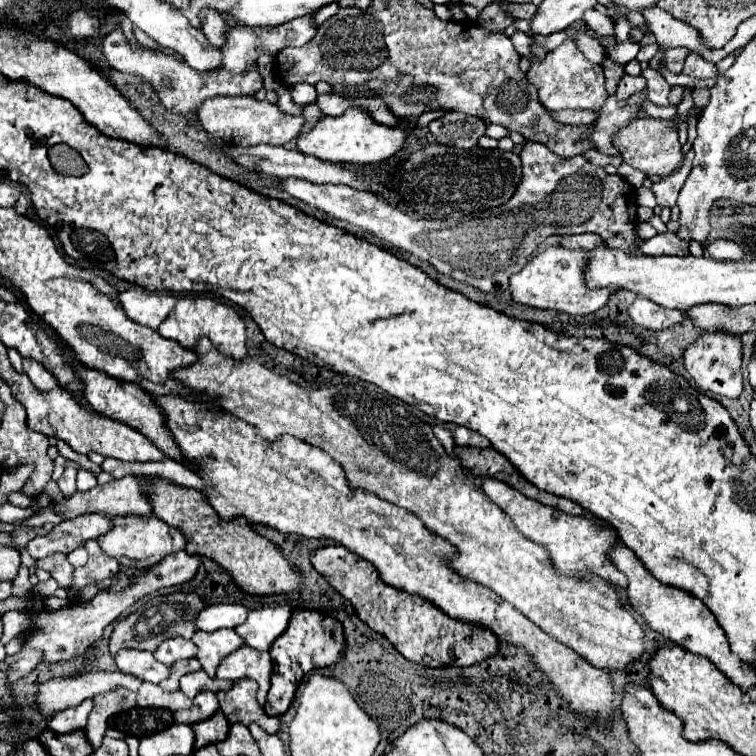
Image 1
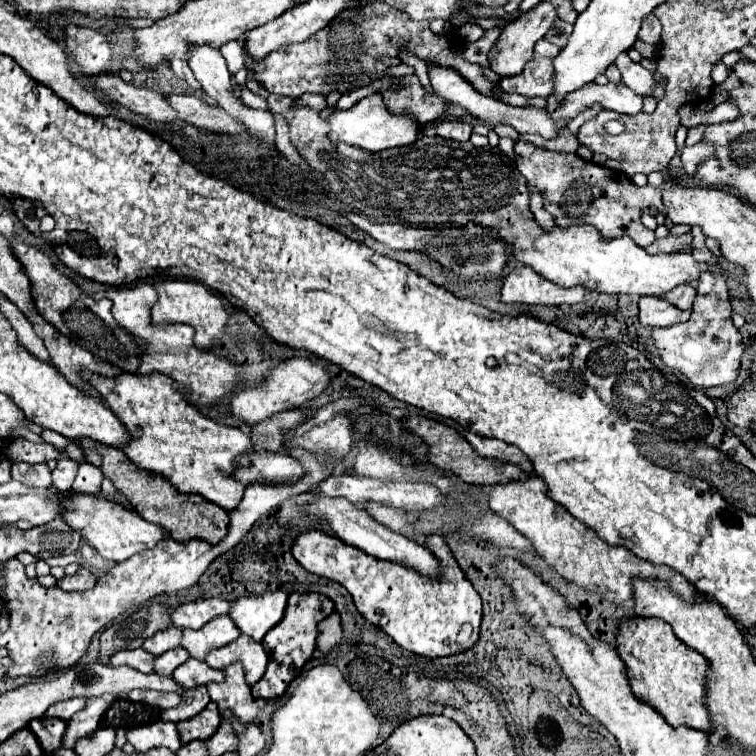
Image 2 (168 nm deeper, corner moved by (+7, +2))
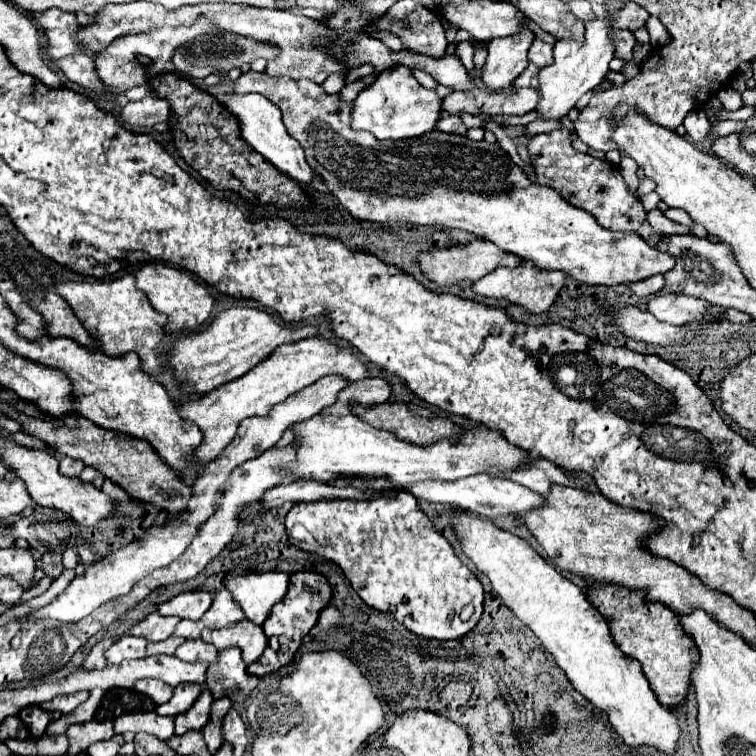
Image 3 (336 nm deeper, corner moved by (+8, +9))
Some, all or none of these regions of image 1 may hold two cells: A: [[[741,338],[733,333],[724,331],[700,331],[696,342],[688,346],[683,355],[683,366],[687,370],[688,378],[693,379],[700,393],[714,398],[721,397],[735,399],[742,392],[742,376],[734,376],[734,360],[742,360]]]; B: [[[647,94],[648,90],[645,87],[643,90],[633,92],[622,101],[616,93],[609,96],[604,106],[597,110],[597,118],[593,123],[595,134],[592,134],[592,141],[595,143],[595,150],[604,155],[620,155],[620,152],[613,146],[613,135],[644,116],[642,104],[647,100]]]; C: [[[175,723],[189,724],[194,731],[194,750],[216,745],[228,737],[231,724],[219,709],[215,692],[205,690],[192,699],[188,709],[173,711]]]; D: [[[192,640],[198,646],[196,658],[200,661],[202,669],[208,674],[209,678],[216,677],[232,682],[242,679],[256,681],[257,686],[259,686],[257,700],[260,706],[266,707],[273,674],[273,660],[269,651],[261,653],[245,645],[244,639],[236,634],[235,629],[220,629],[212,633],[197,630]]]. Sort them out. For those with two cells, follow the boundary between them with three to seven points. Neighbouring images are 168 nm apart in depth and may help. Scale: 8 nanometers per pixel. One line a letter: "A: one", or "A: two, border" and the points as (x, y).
A: one
B: one
C: two, border (219, 709), (209, 717), (196, 721), (191, 725)
D: two, border (245, 645), (241, 645), (232, 651), (219, 664), (215, 676)

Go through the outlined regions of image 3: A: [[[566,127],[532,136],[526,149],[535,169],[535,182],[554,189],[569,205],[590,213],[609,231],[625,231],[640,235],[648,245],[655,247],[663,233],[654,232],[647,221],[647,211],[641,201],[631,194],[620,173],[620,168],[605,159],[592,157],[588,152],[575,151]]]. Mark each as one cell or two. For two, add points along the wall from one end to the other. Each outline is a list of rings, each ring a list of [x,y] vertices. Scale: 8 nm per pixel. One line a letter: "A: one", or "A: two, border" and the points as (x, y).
A: one

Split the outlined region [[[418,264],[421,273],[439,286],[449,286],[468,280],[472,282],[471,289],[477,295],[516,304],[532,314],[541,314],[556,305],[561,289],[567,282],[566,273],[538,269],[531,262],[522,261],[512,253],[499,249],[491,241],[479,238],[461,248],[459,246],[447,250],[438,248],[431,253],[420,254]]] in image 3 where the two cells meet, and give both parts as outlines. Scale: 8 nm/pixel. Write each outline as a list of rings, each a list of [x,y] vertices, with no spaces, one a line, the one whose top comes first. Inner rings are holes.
[[[474,239],[463,247],[453,247],[447,250],[437,249],[431,253],[424,253],[418,256],[418,264],[421,267],[421,273],[425,274],[428,280],[431,280],[439,286],[456,284],[468,280],[468,282],[478,281],[484,275],[488,275],[493,269],[498,267],[514,268],[520,265],[522,260],[512,253],[504,252],[497,245],[488,240]]]
[[[522,261],[514,268],[498,267],[498,269],[493,269],[488,275],[473,282],[471,289],[477,295],[483,295],[485,298],[493,297],[504,301],[504,303],[510,302],[521,306],[523,310],[532,314],[541,314],[556,305],[561,289],[564,288],[566,282],[567,274],[564,272],[544,271],[535,267],[531,262]]]

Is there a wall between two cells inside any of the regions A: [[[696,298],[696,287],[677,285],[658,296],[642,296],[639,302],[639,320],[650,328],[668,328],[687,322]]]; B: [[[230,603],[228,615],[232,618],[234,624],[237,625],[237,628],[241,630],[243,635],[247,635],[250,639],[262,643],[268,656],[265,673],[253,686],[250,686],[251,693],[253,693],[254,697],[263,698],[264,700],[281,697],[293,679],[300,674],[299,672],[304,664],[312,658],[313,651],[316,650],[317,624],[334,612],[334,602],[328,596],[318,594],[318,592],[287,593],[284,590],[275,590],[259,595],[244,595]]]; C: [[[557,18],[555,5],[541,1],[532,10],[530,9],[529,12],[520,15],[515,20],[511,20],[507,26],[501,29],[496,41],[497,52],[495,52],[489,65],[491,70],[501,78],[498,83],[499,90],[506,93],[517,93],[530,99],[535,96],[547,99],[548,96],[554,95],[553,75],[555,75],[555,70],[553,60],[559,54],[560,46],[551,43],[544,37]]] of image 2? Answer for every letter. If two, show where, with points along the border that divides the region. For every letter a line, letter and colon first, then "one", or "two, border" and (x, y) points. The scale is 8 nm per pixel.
A: two, border (660, 297), (667, 299), (681, 309), (691, 309)
B: two, border (288, 593), (282, 616), (263, 637), (262, 642)
C: two, border (543, 39), (539, 39), (533, 45), (532, 55), (519, 73), (501, 79)

